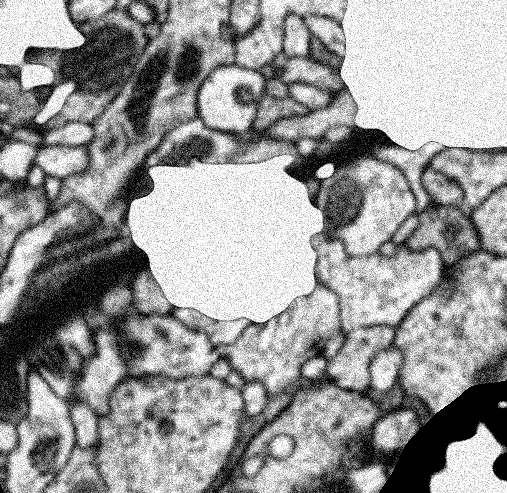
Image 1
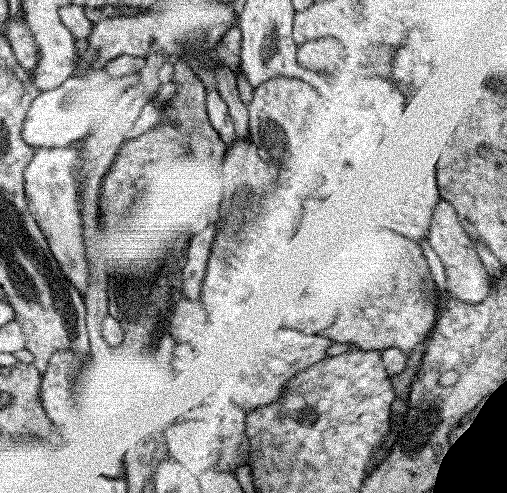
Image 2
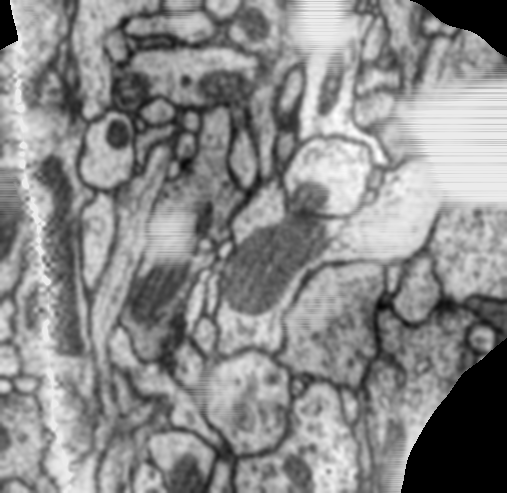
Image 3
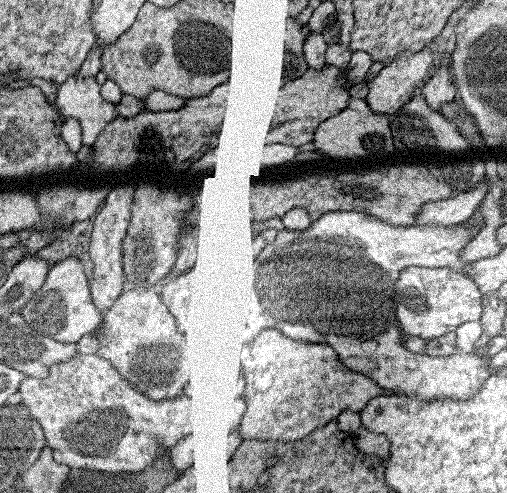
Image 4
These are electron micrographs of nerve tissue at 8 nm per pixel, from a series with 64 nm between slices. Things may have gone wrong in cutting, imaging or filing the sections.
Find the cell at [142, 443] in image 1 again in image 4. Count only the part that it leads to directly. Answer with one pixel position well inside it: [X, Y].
[95, 414]

